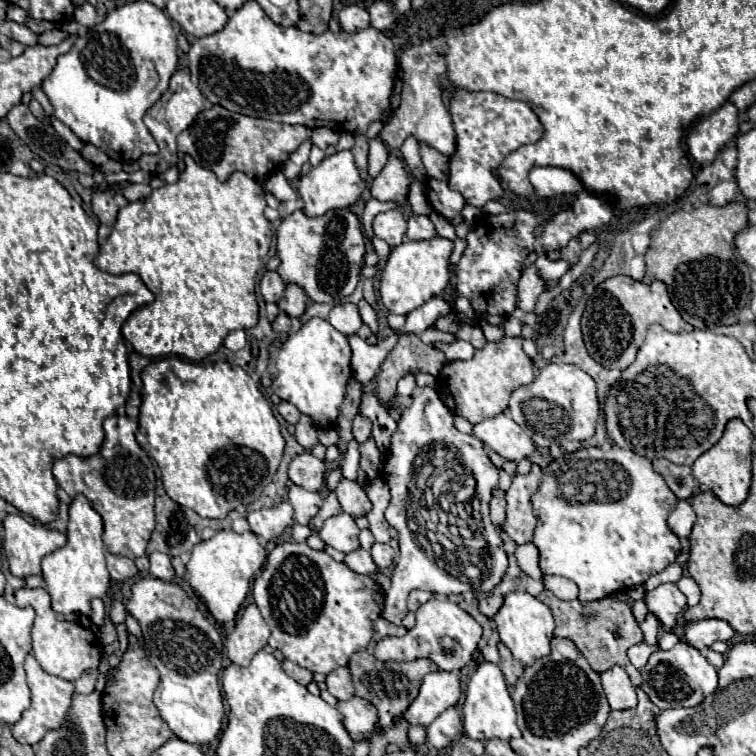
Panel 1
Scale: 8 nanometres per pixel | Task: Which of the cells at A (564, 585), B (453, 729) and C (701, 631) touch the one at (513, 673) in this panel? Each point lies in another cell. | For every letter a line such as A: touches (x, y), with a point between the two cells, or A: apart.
A: apart
B: apart
C: apart

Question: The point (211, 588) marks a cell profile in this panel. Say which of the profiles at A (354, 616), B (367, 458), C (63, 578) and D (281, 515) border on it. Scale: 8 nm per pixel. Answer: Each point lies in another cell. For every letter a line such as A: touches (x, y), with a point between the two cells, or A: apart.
A: touches (256, 575)
B: apart
C: apart
D: touches (257, 536)

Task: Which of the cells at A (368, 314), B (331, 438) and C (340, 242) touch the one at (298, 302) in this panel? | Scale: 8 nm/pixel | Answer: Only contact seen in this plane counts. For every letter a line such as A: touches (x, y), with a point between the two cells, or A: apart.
A: apart
B: apart
C: touches (301, 288)

